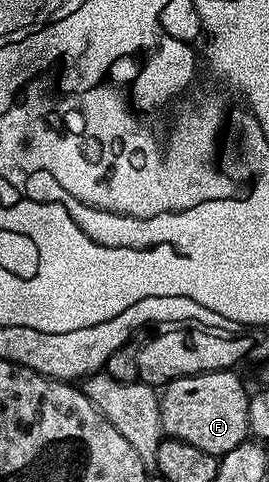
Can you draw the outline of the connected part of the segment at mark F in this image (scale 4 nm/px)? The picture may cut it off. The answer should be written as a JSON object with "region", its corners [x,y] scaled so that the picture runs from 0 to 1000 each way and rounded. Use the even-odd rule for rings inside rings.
{"region":[[[803,768],[766,774],[662,782],[617,797],[595,826],[602,892],[625,902],[665,909],[740,927],[773,942],[810,948],[881,927],[926,902],[926,834],[929,817],[918,815],[892,782],[870,768]]]}

